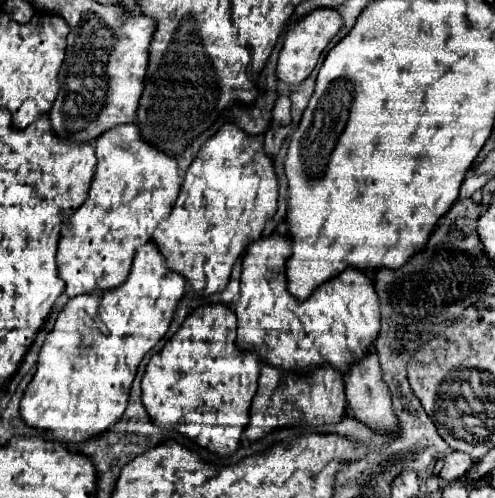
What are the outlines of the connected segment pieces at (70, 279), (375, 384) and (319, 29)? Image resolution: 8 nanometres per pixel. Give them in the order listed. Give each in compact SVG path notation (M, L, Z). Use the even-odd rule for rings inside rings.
M122 124L118 128L112 128L104 132L96 144L96 174L92 178L92 186L88 192L86 202L68 218L70 226L64 226L62 238L58 244L58 272L62 280L66 282L66 296L74 298L80 294L90 294L96 290L112 290L124 284L134 254L140 246L144 246L164 216L172 210L172 204L176 202L176 196L180 192L182 184L182 174L178 170L176 160L172 160L168 154L152 148L146 144L140 134L136 124Z
M366 356L360 362L356 362L356 366L352 368L350 374L344 376L344 384L346 384L346 400L348 400L348 414L356 420L360 420L362 424L366 424L368 428L372 428L378 434L396 434L400 432L398 426L398 418L392 410L392 398L390 398L390 388L384 384L382 378L382 368L378 362L378 356Z
M320 8L320 10L314 10L312 14L304 16L302 20L298 20L292 28L288 28L288 34L286 34L280 58L278 58L278 68L276 68L278 80L282 80L286 84L304 82L310 76L310 72L314 70L318 58L322 56L322 52L326 50L330 40L338 34L338 30L342 26L344 26L344 22L342 22L342 16L338 14L338 10Z

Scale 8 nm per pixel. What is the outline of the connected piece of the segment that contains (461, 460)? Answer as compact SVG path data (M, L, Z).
M448 452L444 456L444 468L440 472L440 478L446 482L452 482L454 478L462 476L470 468L470 456L464 452Z

